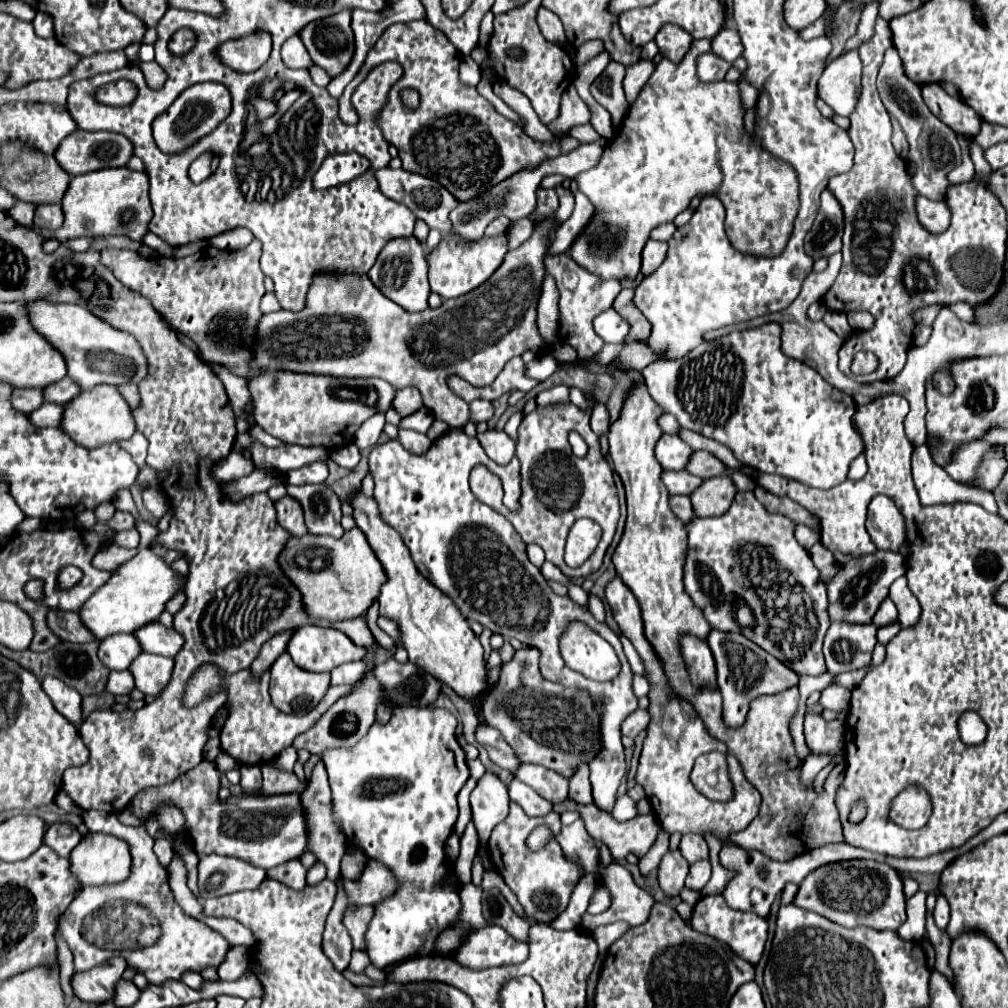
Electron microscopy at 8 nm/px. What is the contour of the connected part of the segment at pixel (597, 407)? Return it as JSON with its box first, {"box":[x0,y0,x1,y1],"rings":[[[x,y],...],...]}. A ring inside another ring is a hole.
{"box":[590,402,610,436],"rings":[[[596,402],[592,406],[592,416],[590,416],[590,426],[592,430],[600,436],[600,434],[606,434],[608,432],[608,426],[610,426],[610,418],[608,418],[608,410],[602,402]]]}

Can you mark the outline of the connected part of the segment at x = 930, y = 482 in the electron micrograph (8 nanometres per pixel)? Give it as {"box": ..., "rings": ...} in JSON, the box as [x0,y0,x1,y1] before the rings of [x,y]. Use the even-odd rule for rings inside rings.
{"box":[912,446,998,512],"rings":[[[916,446],[912,454],[912,476],[918,493],[918,498],[924,506],[932,504],[954,504],[954,502],[976,502],[988,512],[998,512],[994,496],[972,488],[966,492],[966,484],[954,482],[944,468],[940,468],[926,446]]]}

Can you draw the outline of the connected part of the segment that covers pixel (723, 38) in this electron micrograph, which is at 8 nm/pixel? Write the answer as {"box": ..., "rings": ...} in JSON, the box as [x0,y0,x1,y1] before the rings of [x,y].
{"box":[712,28,744,62],"rings":[[[724,28],[720,30],[714,38],[712,38],[712,52],[720,58],[724,58],[726,62],[734,62],[736,58],[742,56],[744,46],[740,42],[740,36],[734,28]]]}

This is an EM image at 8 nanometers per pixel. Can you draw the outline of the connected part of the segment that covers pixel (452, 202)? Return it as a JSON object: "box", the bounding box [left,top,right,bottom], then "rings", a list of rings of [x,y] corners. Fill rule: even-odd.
{"box":[376,168,458,234],"rings":[[[382,168],[376,172],[376,180],[378,180],[384,196],[408,206],[420,220],[424,220],[430,228],[436,228],[440,234],[448,234],[448,230],[450,230],[448,214],[458,206],[458,200],[446,188],[442,188],[440,184],[436,184],[430,178],[424,178],[424,176],[414,174],[414,172],[406,172],[402,168],[400,170]]]}

